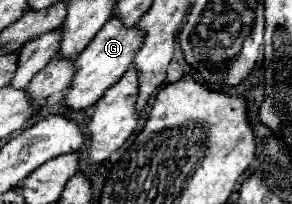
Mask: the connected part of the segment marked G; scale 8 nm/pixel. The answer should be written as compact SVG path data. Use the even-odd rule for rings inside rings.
M110 18L102 30L92 38L92 42L86 46L86 50L74 60L76 72L74 78L64 92L64 106L70 110L86 110L88 106L96 104L98 98L112 86L116 84L122 74L128 70L128 66L134 60L134 54L142 46L142 32L136 28L126 28L118 18Z

